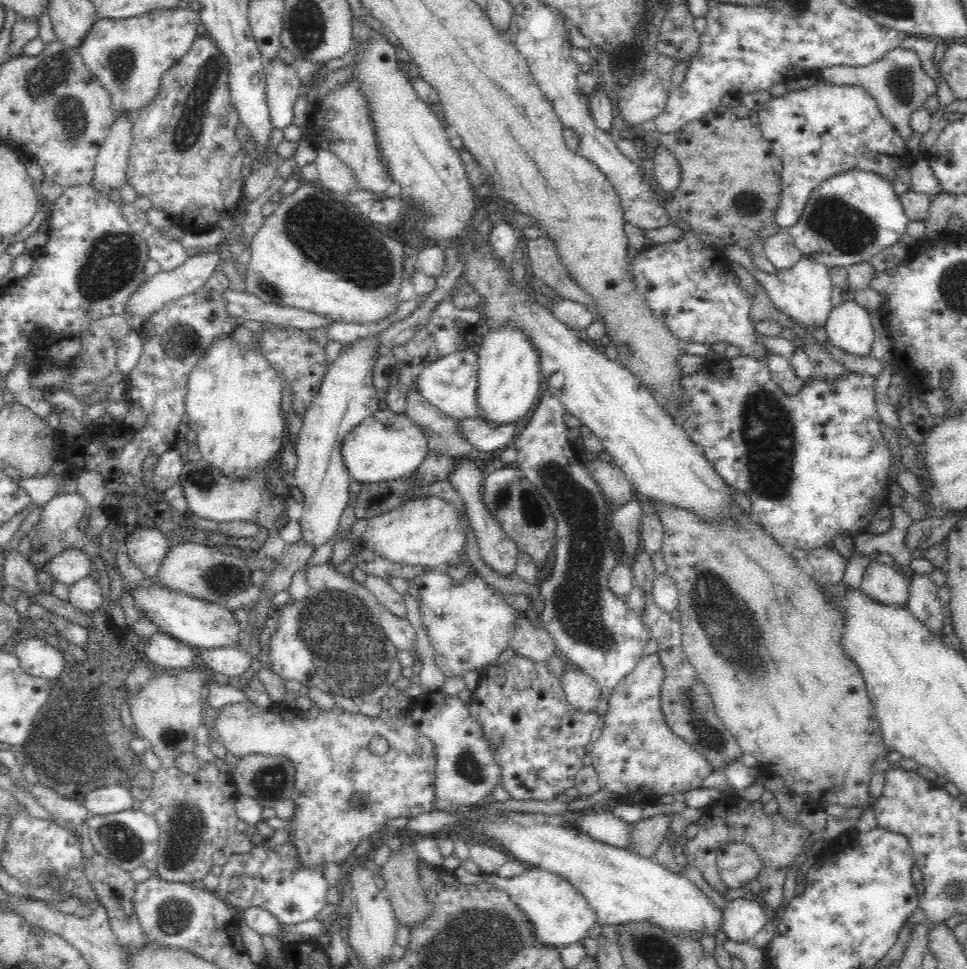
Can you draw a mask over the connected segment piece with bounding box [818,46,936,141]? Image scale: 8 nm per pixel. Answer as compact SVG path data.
M896 47L889 50L884 56L868 66L842 66L826 67L820 69L819 79L830 84L848 84L859 86L866 91L877 103L880 112L888 122L899 132L899 135L907 141L910 138L910 114L920 109L931 94L936 92L936 84L926 74L920 65L920 59L914 49Z

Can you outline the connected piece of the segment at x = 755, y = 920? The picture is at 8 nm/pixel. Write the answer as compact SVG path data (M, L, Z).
M736 898L726 902L722 909L723 932L734 942L754 938L768 922L766 908L755 899Z

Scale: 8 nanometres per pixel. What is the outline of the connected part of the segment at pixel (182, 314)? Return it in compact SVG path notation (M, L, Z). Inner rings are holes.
M218 271L202 292L174 300L154 314L146 326L140 330L142 352L138 366L128 374L127 400L130 405L138 403L147 414L147 421L136 436L120 452L119 467L126 485L134 495L147 495L146 483L142 481L144 472L142 462L151 454L162 455L176 446L178 424L185 420L184 393L187 392L187 381L192 368L196 367L201 357L208 351L217 337L233 335L235 331L233 318L226 311L222 292L230 286L228 278ZM212 316L216 318L213 319Z

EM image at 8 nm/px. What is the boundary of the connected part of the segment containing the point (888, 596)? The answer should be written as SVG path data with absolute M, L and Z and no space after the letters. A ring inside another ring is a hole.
M876 558L868 560L860 590L866 596L882 604L902 604L908 602L908 579L897 571L895 565L887 565Z

